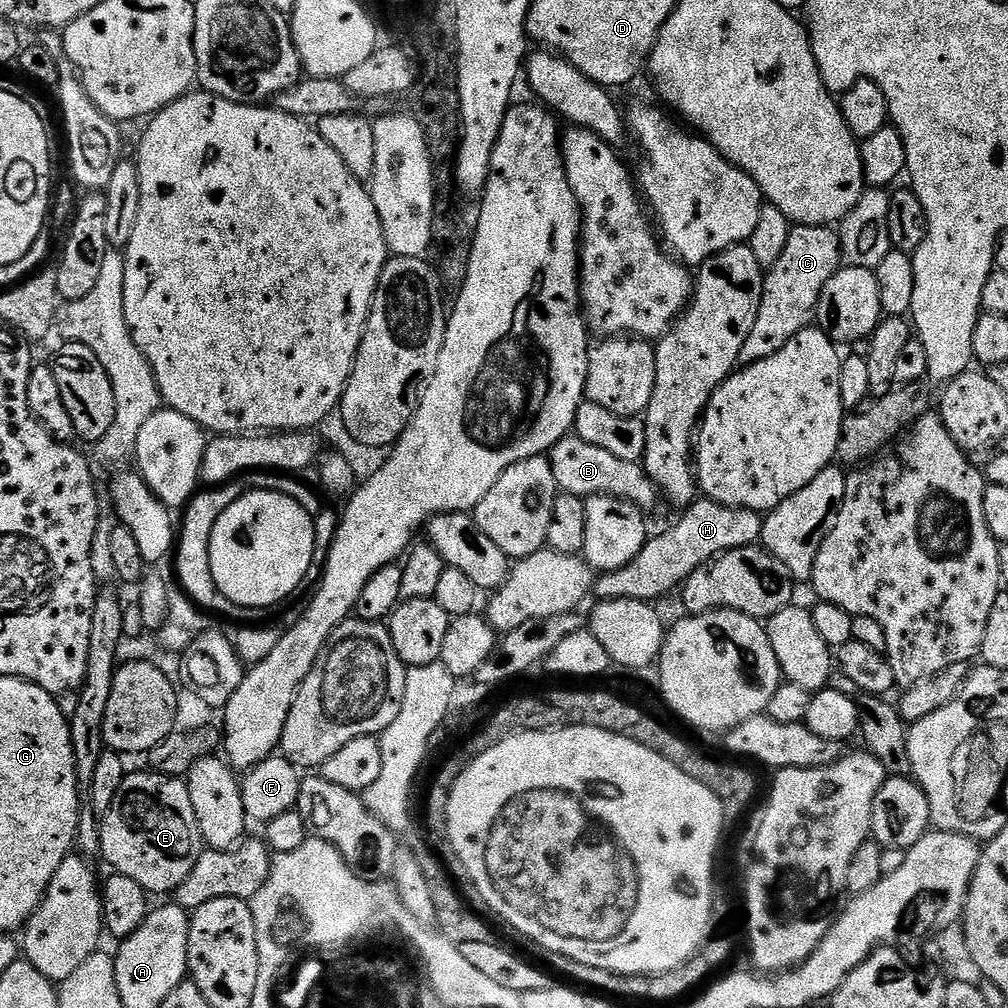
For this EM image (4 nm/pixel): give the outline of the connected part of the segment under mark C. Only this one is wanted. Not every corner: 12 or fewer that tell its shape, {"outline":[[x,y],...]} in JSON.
{"outline":[[793,227],[767,269],[739,363],[778,354],[809,327],[841,267],[840,238]]}

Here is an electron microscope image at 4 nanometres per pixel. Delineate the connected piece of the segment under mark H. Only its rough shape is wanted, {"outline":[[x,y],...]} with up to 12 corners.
{"outline":[[697,498],[640,553],[594,580],[601,600],[677,591],[698,566],[751,548],[761,513]]}

